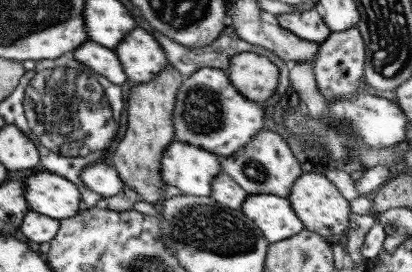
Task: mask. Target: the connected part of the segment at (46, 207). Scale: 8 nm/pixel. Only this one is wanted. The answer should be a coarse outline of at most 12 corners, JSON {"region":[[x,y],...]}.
{"region":[[49,171],[24,178],[29,210],[58,221],[81,200],[69,179]]}

